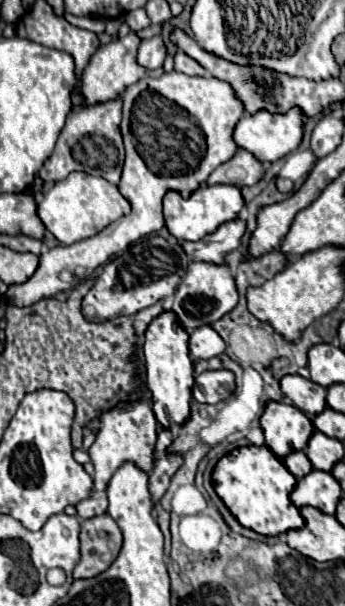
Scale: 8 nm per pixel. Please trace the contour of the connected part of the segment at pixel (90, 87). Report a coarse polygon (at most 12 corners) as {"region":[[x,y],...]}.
{"region":[[135,31],[101,45],[83,71],[87,103],[109,101],[147,75]]}

